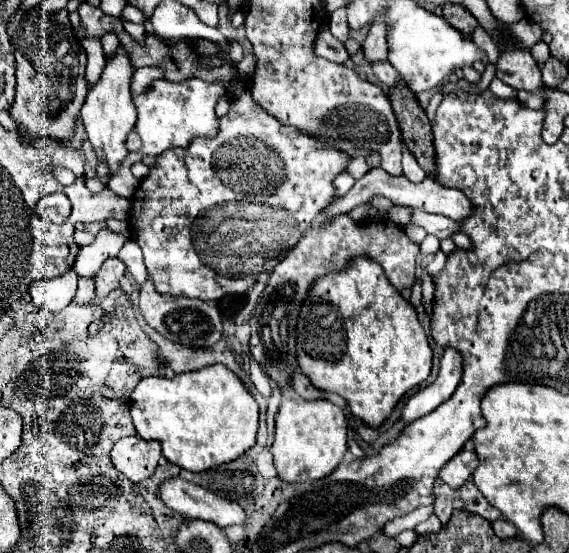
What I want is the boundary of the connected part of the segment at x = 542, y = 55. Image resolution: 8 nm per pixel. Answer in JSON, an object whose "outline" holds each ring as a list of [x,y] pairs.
{"outline":[[[538,42],[536,46],[532,46],[530,52],[532,52],[534,60],[540,62],[540,64],[544,64],[548,58],[552,58],[552,54],[550,54],[550,50],[548,50],[548,44],[544,44],[544,42]]]}

